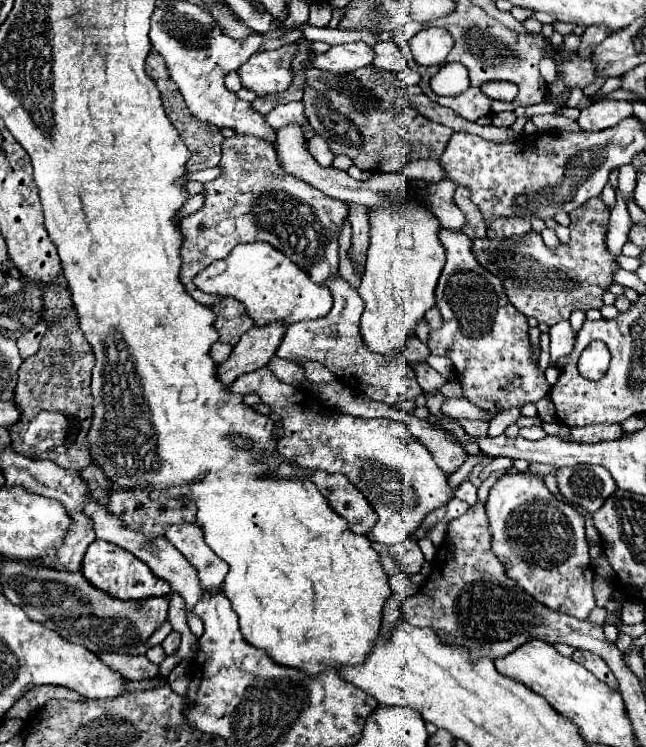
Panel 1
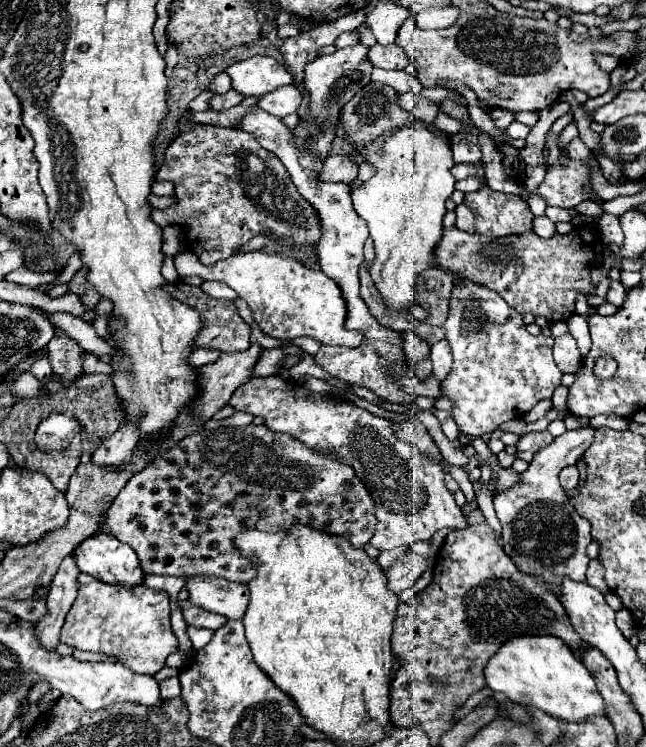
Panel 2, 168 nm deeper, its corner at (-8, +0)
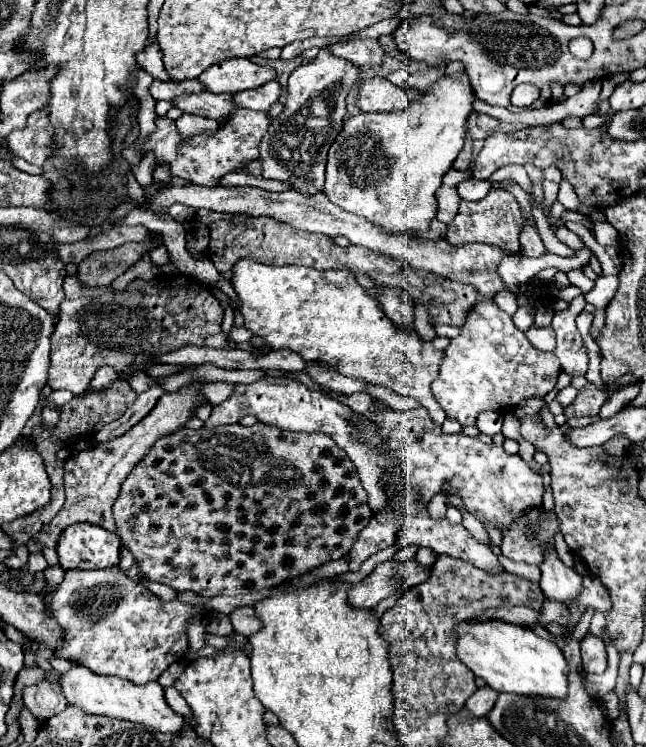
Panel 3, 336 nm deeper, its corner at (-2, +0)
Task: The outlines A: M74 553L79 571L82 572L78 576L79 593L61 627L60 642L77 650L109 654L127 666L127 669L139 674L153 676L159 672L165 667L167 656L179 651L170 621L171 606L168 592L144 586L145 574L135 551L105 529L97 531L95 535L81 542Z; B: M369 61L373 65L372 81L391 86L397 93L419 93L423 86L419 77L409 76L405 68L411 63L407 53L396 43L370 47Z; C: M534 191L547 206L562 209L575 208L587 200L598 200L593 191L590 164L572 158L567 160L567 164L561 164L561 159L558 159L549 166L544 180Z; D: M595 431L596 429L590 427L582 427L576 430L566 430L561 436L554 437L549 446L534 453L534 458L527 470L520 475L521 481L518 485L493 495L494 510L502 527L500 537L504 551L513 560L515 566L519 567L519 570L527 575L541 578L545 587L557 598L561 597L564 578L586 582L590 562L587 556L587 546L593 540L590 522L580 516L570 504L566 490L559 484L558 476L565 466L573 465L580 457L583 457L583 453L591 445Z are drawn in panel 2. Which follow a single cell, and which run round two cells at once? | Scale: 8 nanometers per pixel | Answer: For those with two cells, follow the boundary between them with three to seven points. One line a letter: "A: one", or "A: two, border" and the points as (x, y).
A: two, border (82, 573), (90, 574), (112, 585), (142, 585)
B: two, border (374, 67), (389, 69), (404, 70)
C: one
D: one

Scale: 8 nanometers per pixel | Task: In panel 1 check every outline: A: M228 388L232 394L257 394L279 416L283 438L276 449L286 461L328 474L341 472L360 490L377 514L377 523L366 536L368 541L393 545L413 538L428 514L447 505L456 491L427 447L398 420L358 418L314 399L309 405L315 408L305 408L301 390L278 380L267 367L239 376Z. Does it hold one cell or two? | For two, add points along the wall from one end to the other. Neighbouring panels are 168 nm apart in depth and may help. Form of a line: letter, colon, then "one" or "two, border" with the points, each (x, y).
A: one

